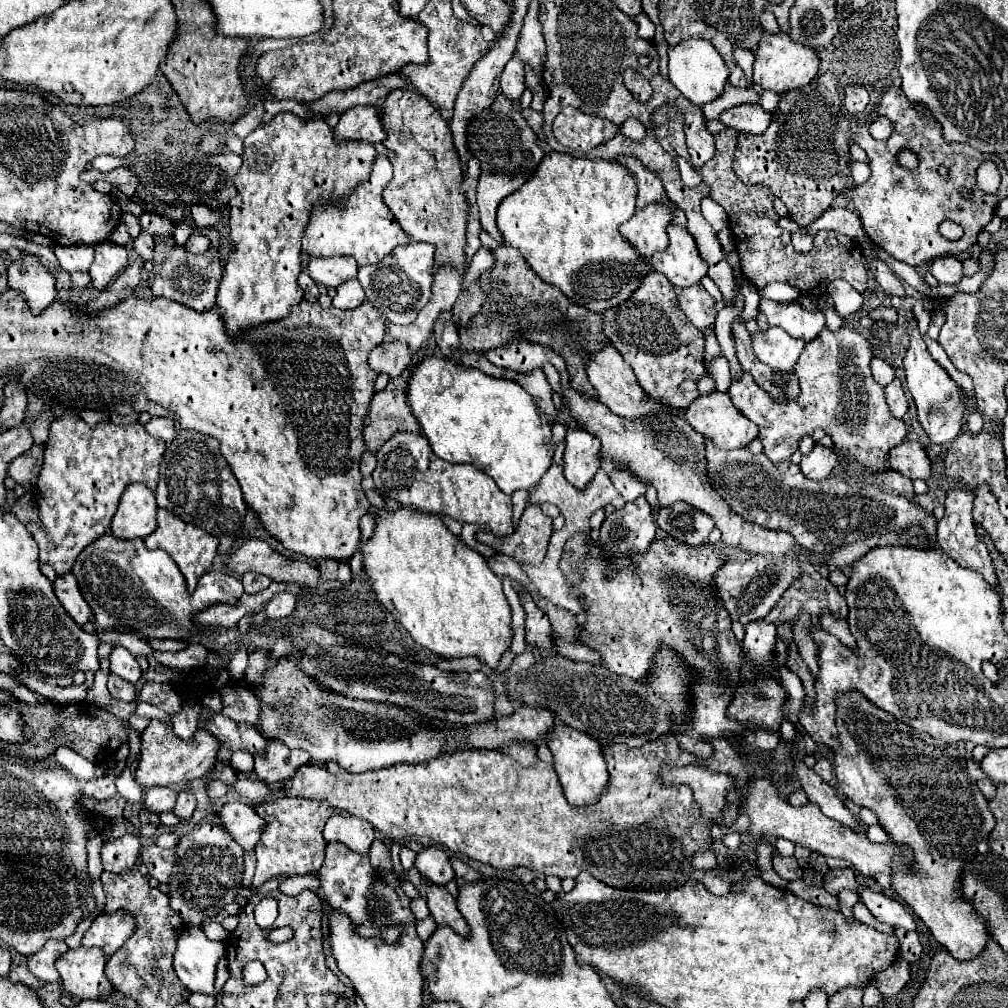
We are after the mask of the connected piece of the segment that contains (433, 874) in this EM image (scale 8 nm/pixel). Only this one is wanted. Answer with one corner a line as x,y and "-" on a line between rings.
427,846
423,852
417,854
415,866
423,874
423,878
429,880
431,884
445,886
445,884
449,884
453,880
453,868
449,864
447,854
441,848

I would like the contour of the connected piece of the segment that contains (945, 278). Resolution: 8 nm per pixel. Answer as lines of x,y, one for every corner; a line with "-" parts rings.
955,256
935,258
929,270
941,284
957,284
963,278
963,262

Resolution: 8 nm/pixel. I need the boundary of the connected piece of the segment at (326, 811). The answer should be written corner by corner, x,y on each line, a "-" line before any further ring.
281,798
257,806
257,812
267,820
267,828
261,834
257,844
257,882
251,882
251,888
261,886
277,874
307,874
317,872
325,860
325,846
315,846
323,842
323,822
333,814
347,814
335,810
325,800
307,800
307,798

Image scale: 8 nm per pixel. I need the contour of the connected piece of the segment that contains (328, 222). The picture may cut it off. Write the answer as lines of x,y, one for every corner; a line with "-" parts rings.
377,156
373,164
373,174
367,182
357,184
355,190
339,198
333,204
319,204
311,210
309,224
303,232
303,244
307,254
315,256
355,256
357,266
375,264
385,258
395,246
411,242
407,234
403,234
401,226
395,222
391,210
383,202
383,188
392,179
391,162
385,156

